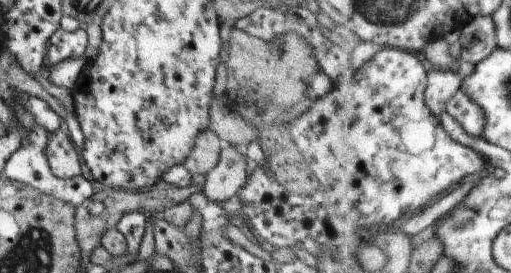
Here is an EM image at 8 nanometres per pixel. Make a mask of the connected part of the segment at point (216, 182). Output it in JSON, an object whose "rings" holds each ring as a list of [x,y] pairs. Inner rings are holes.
{"rings":[[[223,144],[215,167],[206,175],[203,193],[212,202],[221,203],[236,195],[245,184],[250,160],[244,150]]]}

